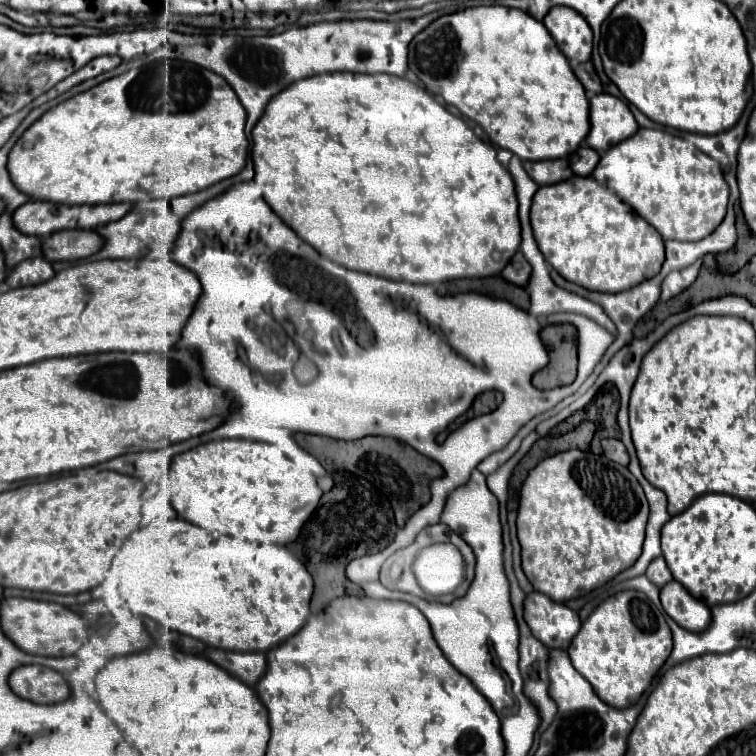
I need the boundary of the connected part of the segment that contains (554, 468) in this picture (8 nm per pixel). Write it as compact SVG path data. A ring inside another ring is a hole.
M566 450L566 452L558 452L554 456L548 456L548 458L544 458L542 462L538 462L528 472L528 476L526 476L524 484L522 484L522 490L520 490L520 506L518 506L516 528L518 528L518 542L520 542L520 548L522 548L522 552L520 552L520 556L522 556L522 570L526 574L526 578L530 580L530 584L534 586L534 590L542 590L554 602L566 602L570 598L578 598L584 592L592 592L594 588L606 584L618 572L630 568L636 562L636 558L642 552L646 520L648 520L648 502L646 502L644 490L642 490L642 486L638 484L638 480L630 474L630 470L626 466L614 464L606 456L596 456L592 452L582 452L582 450Z

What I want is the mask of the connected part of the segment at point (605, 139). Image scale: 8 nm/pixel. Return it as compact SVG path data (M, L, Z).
M596 94L590 98L590 132L586 136L590 148L604 152L630 138L636 130L638 124L622 100L610 94Z

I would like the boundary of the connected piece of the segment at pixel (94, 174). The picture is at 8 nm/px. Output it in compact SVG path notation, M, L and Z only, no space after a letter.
M162 60L110 78L44 112L8 154L8 172L30 200L54 204L114 204L176 198L238 174L246 164L246 112L218 74L190 62Z

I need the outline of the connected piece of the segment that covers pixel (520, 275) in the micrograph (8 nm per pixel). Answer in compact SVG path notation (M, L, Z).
M516 252L512 256L512 260L506 264L506 268L502 270L502 276L516 286L524 286L530 278L530 264L524 260L524 256L520 252Z

